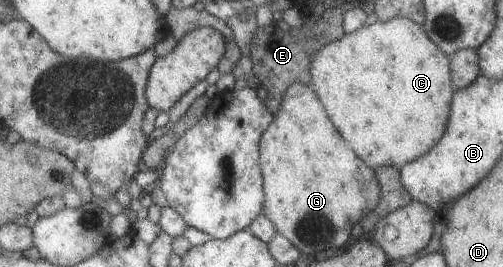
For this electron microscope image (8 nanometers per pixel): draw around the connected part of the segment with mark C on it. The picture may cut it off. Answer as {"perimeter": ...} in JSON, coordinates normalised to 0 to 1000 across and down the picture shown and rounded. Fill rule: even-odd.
{"perimeter":[[[805,64],[726,94],[700,124],[650,161],[614,236],[618,326],[630,341],[662,468],[698,543],[698,558],[734,618],[797,629],[845,581],[881,513],[901,371],[897,213],[853,146],[845,109]]]}

